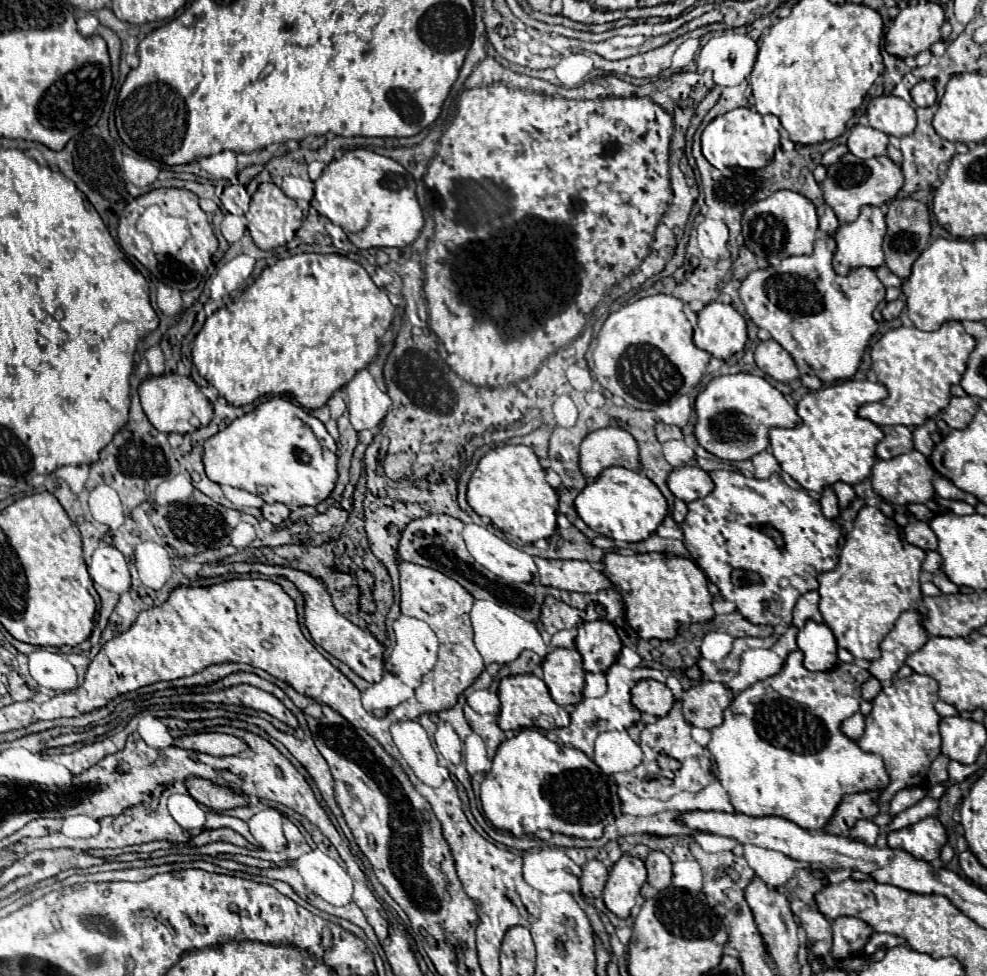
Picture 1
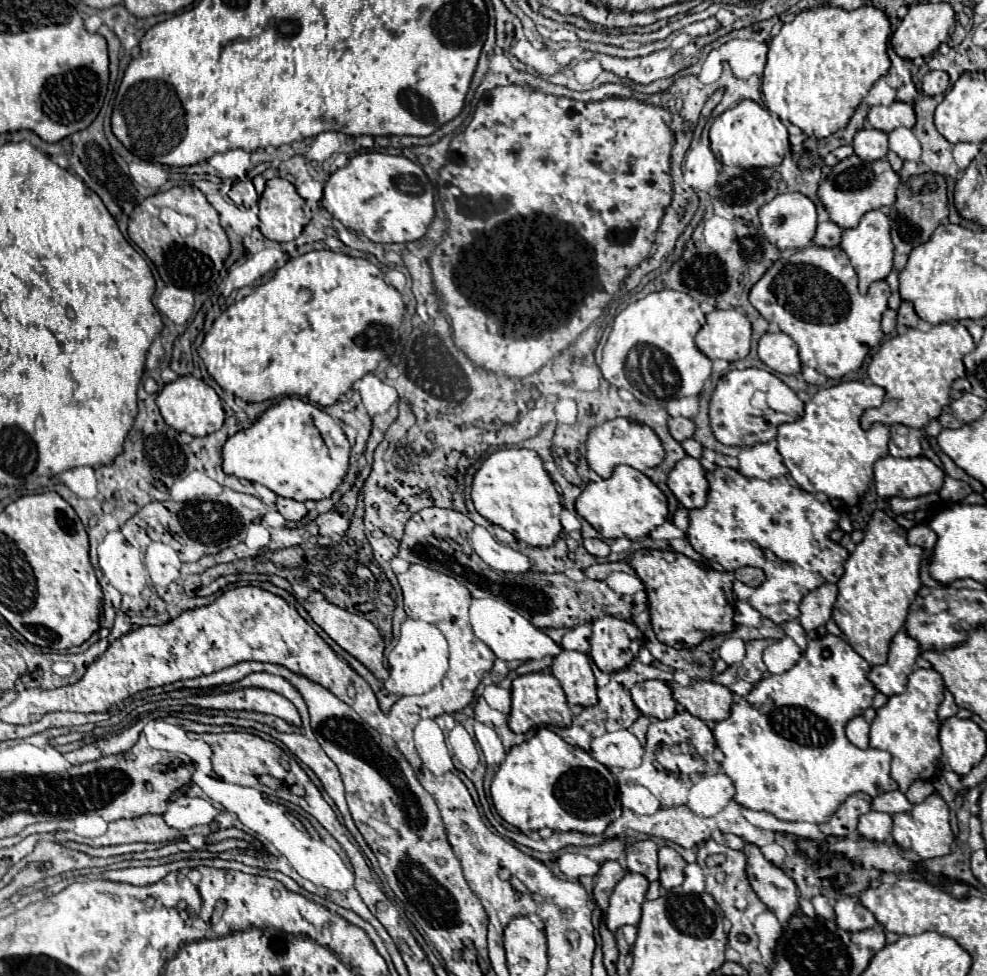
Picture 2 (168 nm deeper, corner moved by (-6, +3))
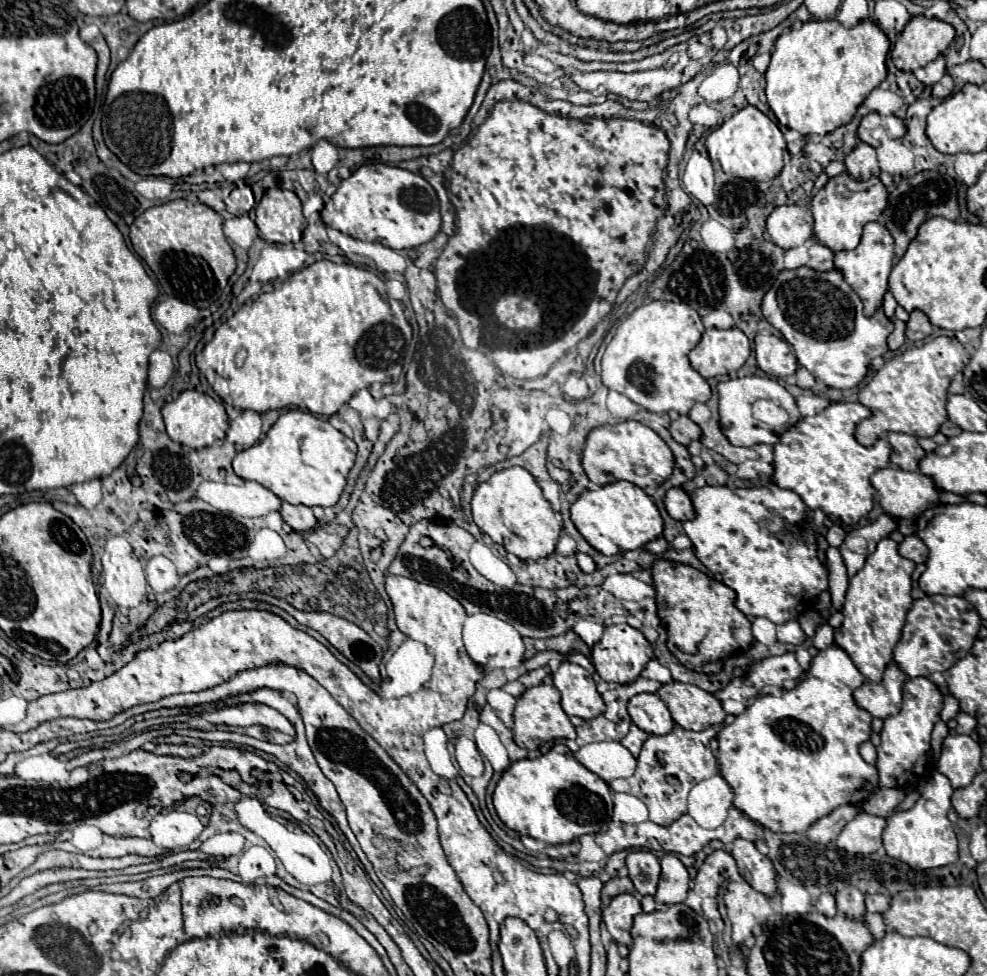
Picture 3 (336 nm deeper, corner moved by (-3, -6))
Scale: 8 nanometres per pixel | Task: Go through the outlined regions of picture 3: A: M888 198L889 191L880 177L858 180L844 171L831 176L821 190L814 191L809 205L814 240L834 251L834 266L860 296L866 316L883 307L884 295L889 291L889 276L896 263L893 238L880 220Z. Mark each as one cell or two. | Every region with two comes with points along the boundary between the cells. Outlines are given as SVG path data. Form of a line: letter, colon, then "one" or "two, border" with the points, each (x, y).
A: two, border (879, 220), (870, 221), (862, 229), (859, 242), (853, 248), (840, 249), (834, 252)

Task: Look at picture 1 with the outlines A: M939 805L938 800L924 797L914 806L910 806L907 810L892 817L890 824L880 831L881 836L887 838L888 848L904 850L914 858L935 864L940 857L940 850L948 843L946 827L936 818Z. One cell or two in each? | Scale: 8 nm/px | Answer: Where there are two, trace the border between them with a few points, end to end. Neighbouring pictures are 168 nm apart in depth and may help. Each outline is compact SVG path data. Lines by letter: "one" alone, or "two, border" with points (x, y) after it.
A: two, border (935, 816), (925, 816), (905, 827), (894, 829), (886, 836)

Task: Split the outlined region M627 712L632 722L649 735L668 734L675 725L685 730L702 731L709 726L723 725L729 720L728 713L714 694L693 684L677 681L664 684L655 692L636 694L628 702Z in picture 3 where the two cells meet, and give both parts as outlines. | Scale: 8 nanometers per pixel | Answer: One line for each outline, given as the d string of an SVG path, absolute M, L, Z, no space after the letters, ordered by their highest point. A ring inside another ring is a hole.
M673 681L654 693L664 700L675 725L685 730L702 731L729 720L721 701L711 692L693 684Z
M654 692L636 694L628 702L627 712L632 722L649 735L668 734L675 726L664 700Z

